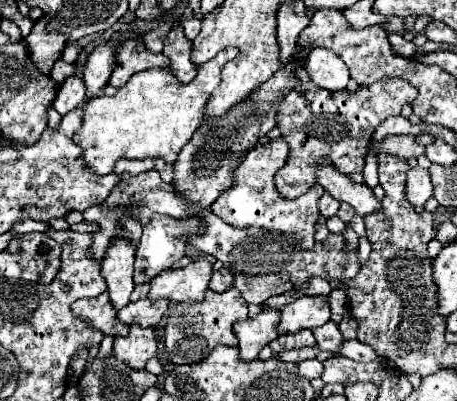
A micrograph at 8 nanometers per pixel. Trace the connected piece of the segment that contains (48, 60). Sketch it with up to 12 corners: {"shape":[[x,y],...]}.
{"shape":[[41,16],[27,48],[31,60],[49,74],[63,56],[67,36],[49,32],[51,16]]}

